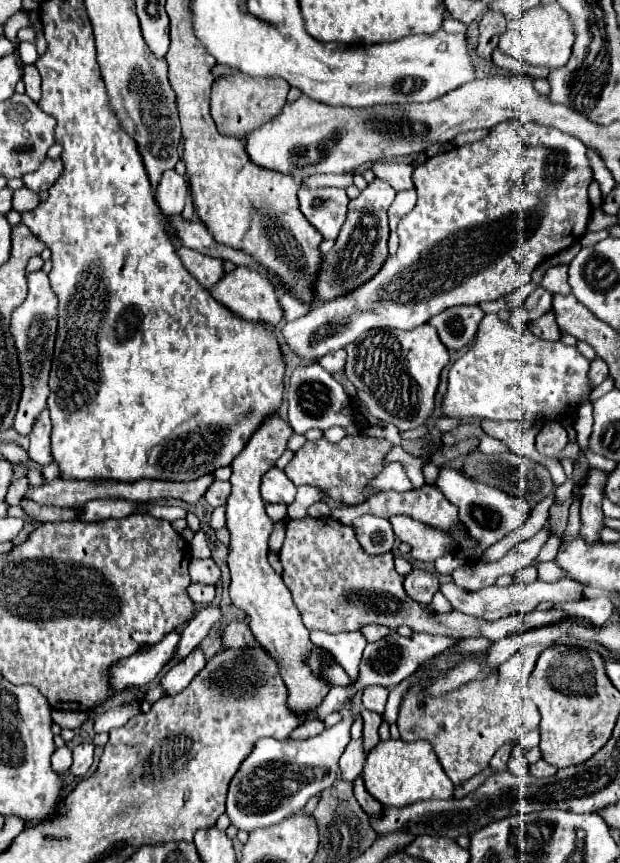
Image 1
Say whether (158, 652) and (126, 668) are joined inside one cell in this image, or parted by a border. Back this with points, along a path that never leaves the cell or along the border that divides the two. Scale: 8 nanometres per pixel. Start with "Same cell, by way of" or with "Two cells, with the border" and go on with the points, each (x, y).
Same cell, by way of (141, 673)

